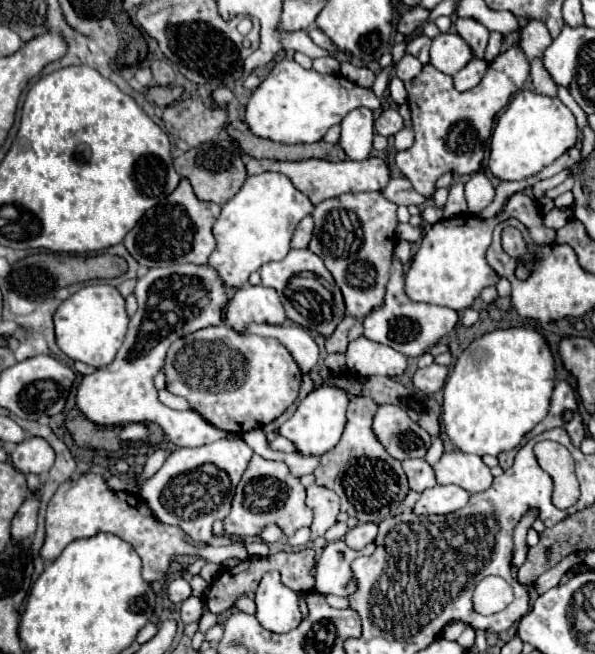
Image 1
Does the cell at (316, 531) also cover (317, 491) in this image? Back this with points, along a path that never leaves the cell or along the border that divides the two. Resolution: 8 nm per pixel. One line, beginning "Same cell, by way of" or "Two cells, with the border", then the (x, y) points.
Same cell, by way of (323, 511)

